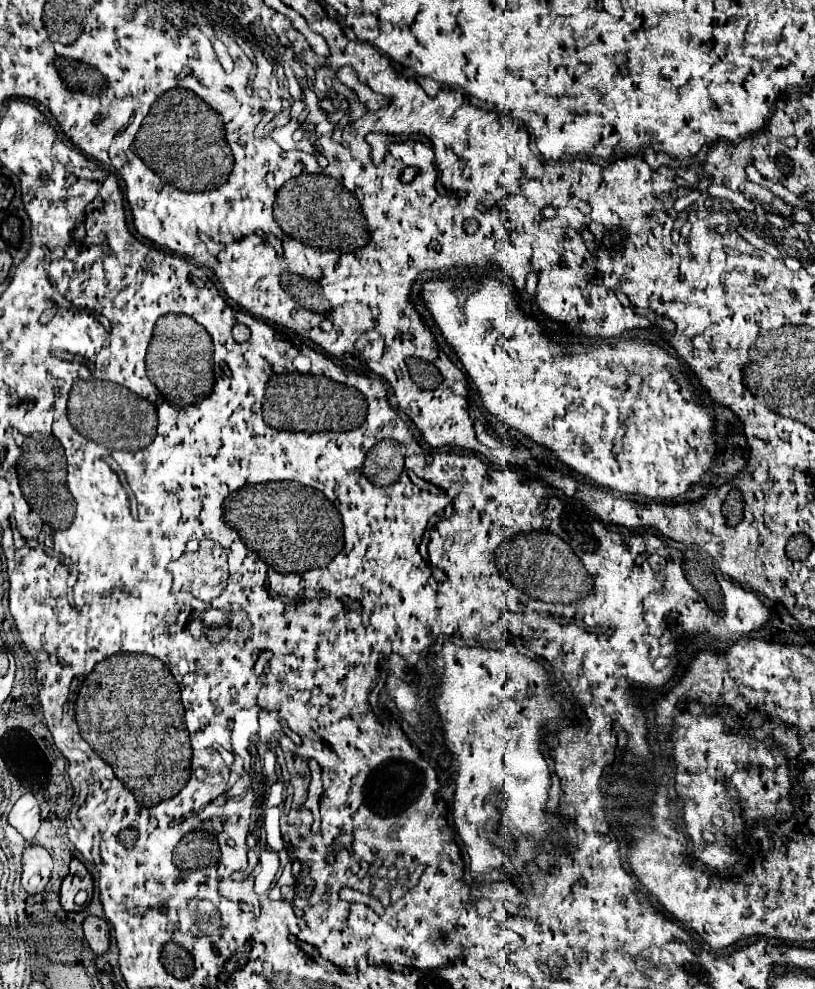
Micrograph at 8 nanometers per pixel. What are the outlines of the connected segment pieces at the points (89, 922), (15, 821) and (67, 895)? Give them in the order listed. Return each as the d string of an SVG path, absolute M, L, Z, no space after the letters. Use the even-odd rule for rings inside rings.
M86 917L84 937L96 955L104 955L110 947L110 927L100 917Z
M32 793L22 795L10 811L8 821L28 843L34 843L34 837L40 829L40 807L36 797Z
M72 859L70 873L66 875L66 879L62 881L62 887L60 887L60 903L62 903L64 911L68 911L68 913L84 911L84 907L78 907L74 903L74 897L76 897L78 891L86 891L88 893L88 901L90 901L92 899L92 891L94 891L94 879L86 871L82 861Z

